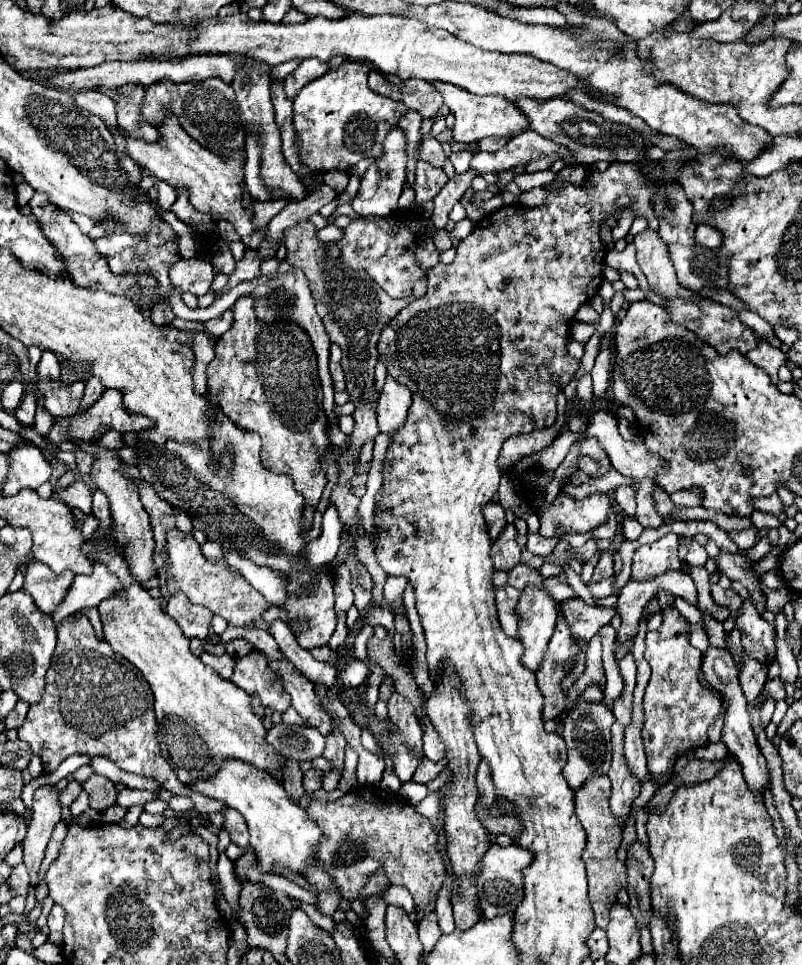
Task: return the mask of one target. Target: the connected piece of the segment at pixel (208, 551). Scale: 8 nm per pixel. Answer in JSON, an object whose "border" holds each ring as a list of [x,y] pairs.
{"border":[[[206,541],[206,543],[202,545],[202,553],[204,553],[204,557],[206,557],[208,561],[214,561],[214,563],[216,563],[216,561],[224,561],[226,567],[228,567],[230,571],[234,571],[234,567],[230,567],[228,561],[226,561],[220,543],[216,543],[216,541]]]}

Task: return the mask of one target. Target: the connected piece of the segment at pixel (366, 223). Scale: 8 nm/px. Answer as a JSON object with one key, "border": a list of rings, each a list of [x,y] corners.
{"border":[[[360,217],[344,229],[344,239],[338,245],[342,249],[342,261],[346,265],[350,265],[352,269],[368,271],[372,279],[386,293],[390,293],[390,297],[408,297],[412,295],[412,283],[424,277],[426,271],[422,271],[414,261],[416,235],[406,227],[396,227],[396,231],[396,235],[390,235],[374,223],[374,217]]]}

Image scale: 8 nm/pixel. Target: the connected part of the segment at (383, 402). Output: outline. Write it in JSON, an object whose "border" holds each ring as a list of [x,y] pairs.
{"border":[[[386,375],[386,383],[378,399],[378,427],[386,435],[394,435],[406,421],[406,411],[412,403],[412,395],[392,375]]]}

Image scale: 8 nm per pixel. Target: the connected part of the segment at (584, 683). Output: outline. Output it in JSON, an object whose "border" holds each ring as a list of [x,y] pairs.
{"border":[[[596,635],[596,637],[592,637],[592,641],[588,643],[588,649],[586,649],[586,671],[569,689],[566,707],[590,685],[598,685],[604,691],[604,683],[606,683],[606,675],[604,675],[604,667],[602,667],[602,643],[600,643],[600,635]]]}

